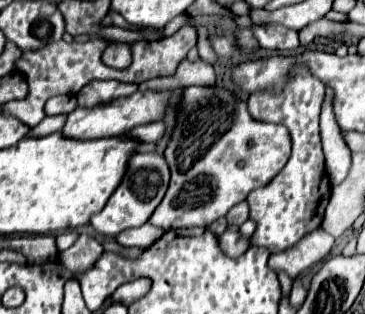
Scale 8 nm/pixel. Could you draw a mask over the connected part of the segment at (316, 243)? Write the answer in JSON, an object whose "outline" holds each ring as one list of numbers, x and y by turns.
{"outline":[[314,229,302,237,294,247,270,257,272,269,284,269,290,277,296,277,304,267,312,267,322,261,334,245,334,237,324,233,324,229]]}

